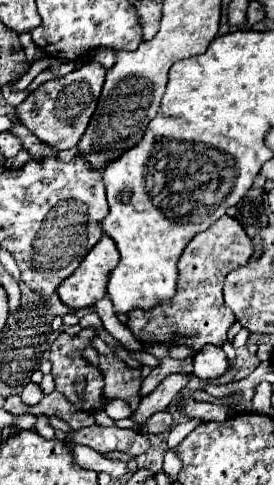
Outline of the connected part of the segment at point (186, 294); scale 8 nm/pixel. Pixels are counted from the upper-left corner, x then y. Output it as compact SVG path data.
M222 216L208 230L200 232L198 236L194 236L192 242L186 246L186 250L182 252L182 256L178 260L178 288L176 288L176 296L166 300L166 302L162 302L162 304L158 304L158 308L150 308L150 312L138 312L134 308L134 312L128 312L126 326L132 330L134 338L140 340L140 342L166 344L166 346L186 346L192 352L202 350L202 346L206 346L206 344L222 346L226 342L228 328L236 322L234 312L230 308L226 308L224 298L222 298L224 278L226 278L228 272L232 272L232 270L236 270L240 266L246 266L246 262L250 260L252 252L254 252L252 238L244 232L240 222L236 218Z

